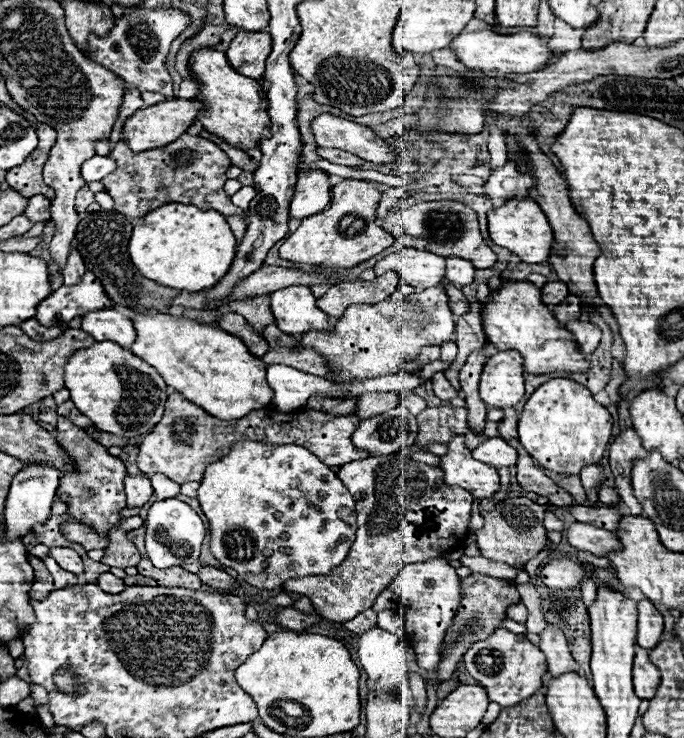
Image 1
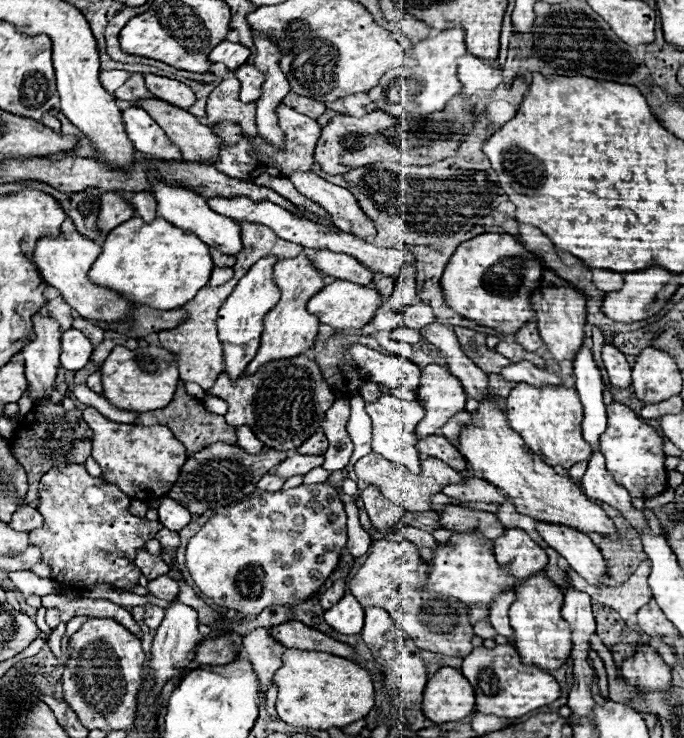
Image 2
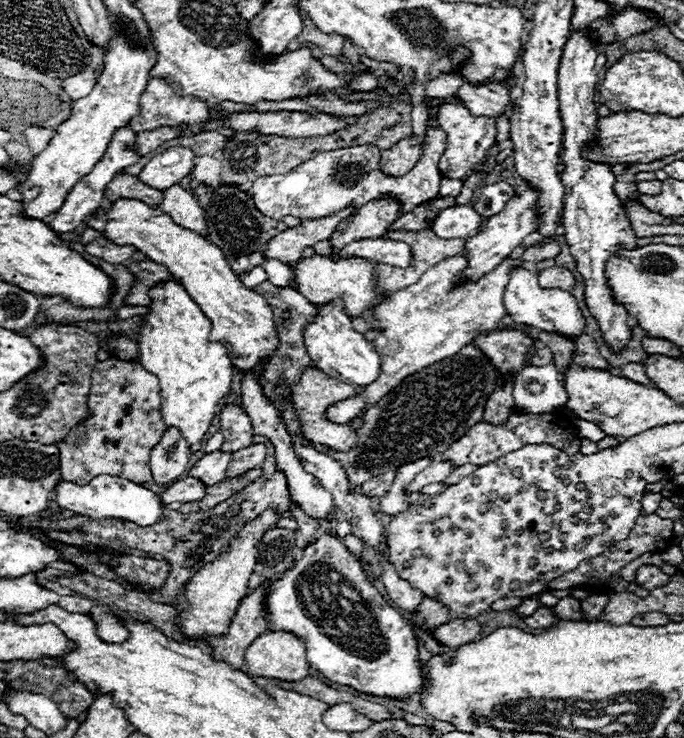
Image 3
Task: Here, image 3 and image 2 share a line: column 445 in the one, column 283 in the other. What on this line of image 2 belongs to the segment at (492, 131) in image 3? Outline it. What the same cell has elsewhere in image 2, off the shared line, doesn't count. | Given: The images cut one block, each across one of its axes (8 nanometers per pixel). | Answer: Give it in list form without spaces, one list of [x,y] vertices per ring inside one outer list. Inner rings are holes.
[[[280,104],[278,108],[278,124],[280,128],[286,132],[286,150],[276,150],[270,142],[262,140],[262,138],[246,138],[242,136],[240,128],[236,124],[230,124],[230,122],[222,122],[214,128],[214,132],[220,136],[220,140],[224,142],[222,146],[222,152],[220,152],[220,158],[218,162],[214,164],[220,172],[232,176],[232,178],[240,178],[240,180],[254,180],[258,178],[260,174],[268,172],[270,176],[278,176],[278,178],[286,178],[290,176],[292,172],[304,172],[304,170],[310,170],[312,164],[314,164],[314,148],[316,148],[316,142],[320,138],[320,126],[316,120],[296,112],[294,108],[290,106],[284,106]]]

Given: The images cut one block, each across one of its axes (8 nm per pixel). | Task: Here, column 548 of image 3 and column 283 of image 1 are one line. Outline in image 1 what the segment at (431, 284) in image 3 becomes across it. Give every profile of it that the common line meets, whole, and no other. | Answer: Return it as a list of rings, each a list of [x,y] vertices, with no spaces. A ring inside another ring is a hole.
[[[354,178],[342,180],[340,184],[332,186],[332,200],[328,208],[320,214],[304,218],[298,230],[286,236],[284,244],[280,246],[280,258],[336,272],[380,254],[394,244],[392,234],[376,226],[376,208],[380,198],[382,190],[378,190],[374,182]]]

